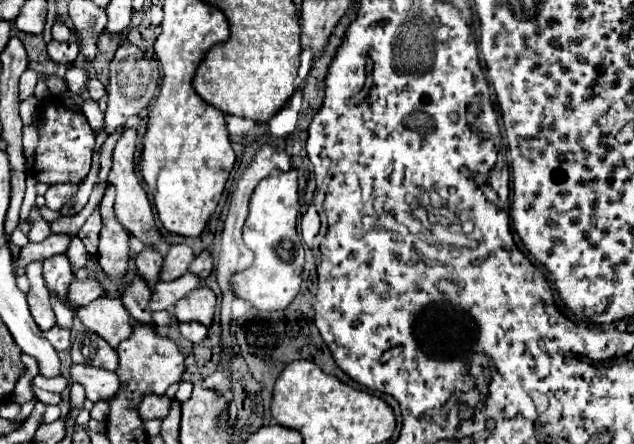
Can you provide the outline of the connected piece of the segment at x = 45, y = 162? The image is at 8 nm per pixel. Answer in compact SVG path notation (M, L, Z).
M52 101L40 115L40 141L36 149L34 173L38 181L54 183L82 183L90 171L90 157L94 147L94 135L86 117L78 111L66 109L60 101Z

